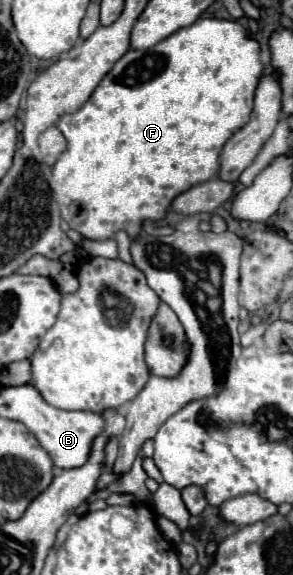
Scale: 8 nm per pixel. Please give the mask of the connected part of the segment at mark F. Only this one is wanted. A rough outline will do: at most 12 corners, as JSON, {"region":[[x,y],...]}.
{"region":[[238,21],[130,49],[50,167],[92,241],[218,173],[264,65]]}

